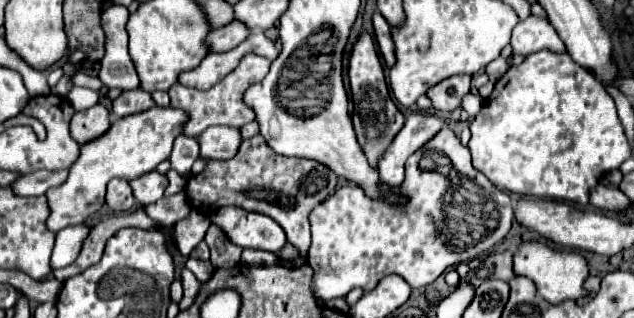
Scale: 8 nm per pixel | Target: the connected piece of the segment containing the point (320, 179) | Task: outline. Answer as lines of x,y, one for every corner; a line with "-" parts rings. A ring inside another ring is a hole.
255,135
251,139
245,139
241,145
241,151
227,161
215,161
215,159
205,159
205,169
199,175
193,175
187,183
187,197
189,203
205,213
217,211
219,207
227,207
227,205
237,205
237,207
245,207
247,211
257,211
263,215
269,215
271,219
275,219
283,231
287,241
299,251
301,259
307,259
307,251
309,251
309,243
311,243
311,233
309,233
309,211
319,205
321,201
325,201
329,195
335,193
337,187
337,175
311,159
299,159
299,157
283,157
277,155
261,135

